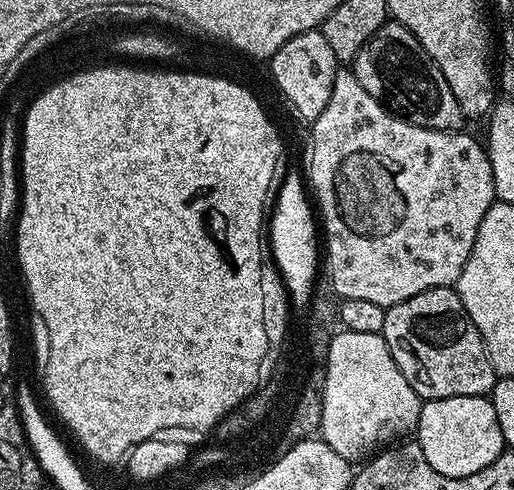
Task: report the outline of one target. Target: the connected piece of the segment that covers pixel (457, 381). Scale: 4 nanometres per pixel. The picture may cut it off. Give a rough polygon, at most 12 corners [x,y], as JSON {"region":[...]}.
{"region":[[455,287],[384,314],[421,401],[488,396],[498,377]]}

